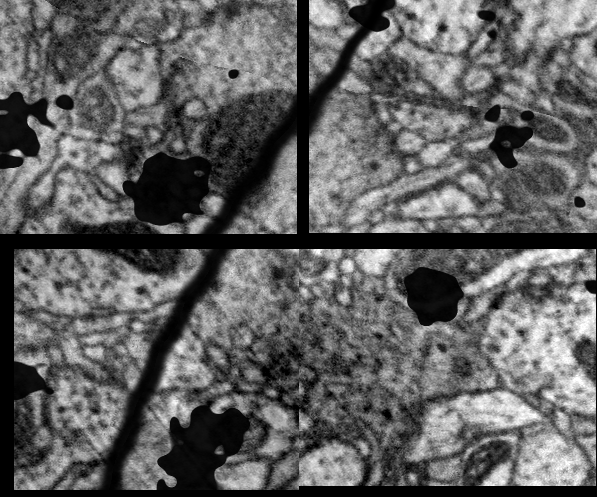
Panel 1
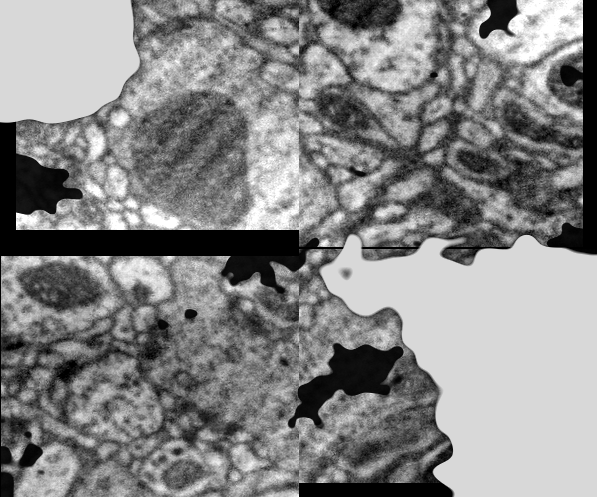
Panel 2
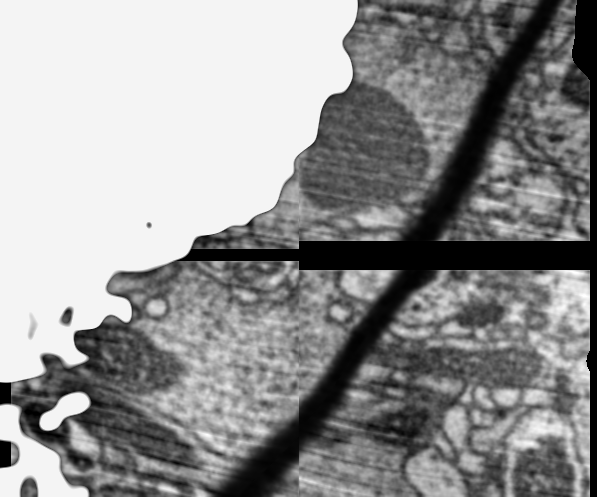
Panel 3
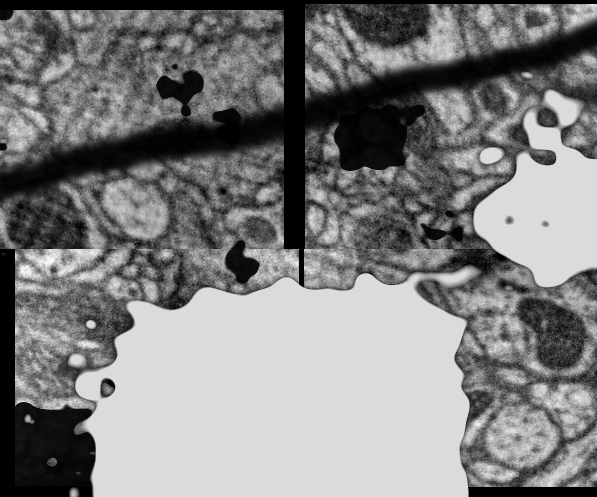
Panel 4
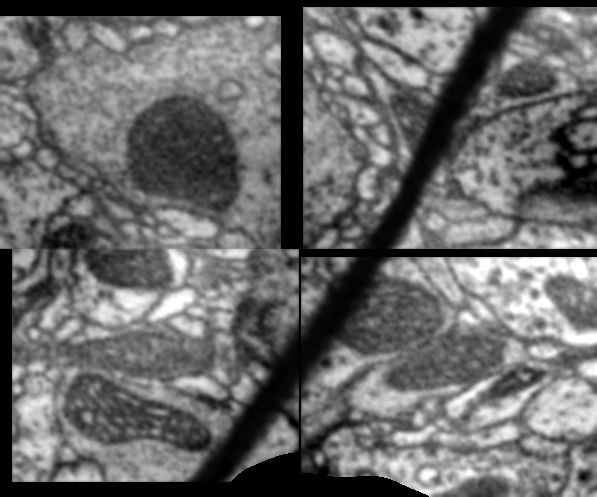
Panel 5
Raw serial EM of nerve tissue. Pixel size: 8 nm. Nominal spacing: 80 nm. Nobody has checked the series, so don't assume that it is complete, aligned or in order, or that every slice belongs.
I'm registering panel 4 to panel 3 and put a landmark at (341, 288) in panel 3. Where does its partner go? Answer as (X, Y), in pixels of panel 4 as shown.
(156, 230)

